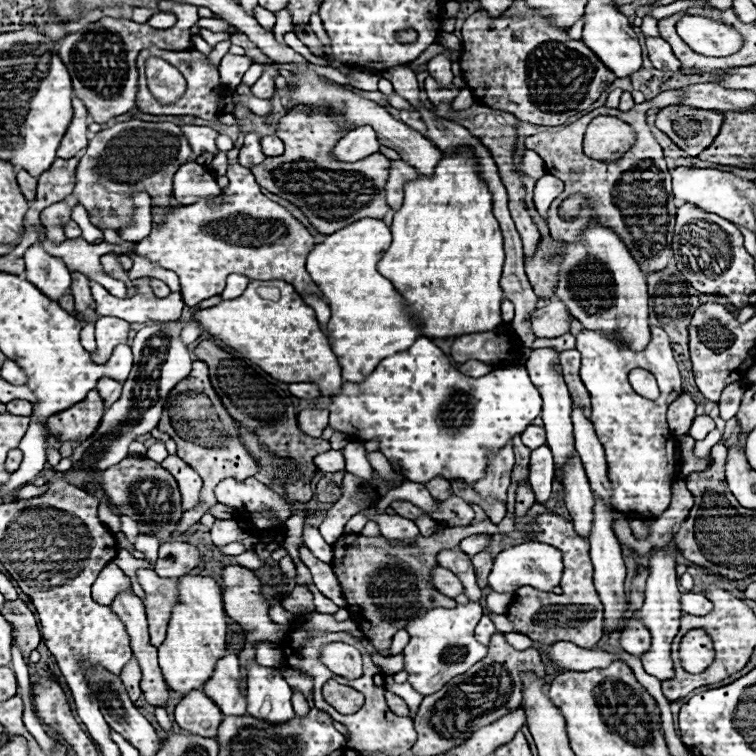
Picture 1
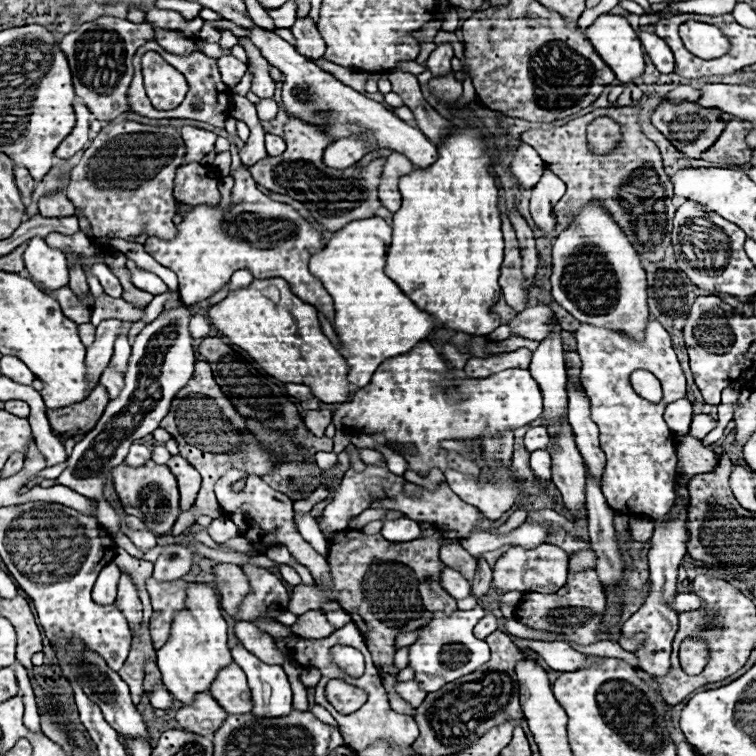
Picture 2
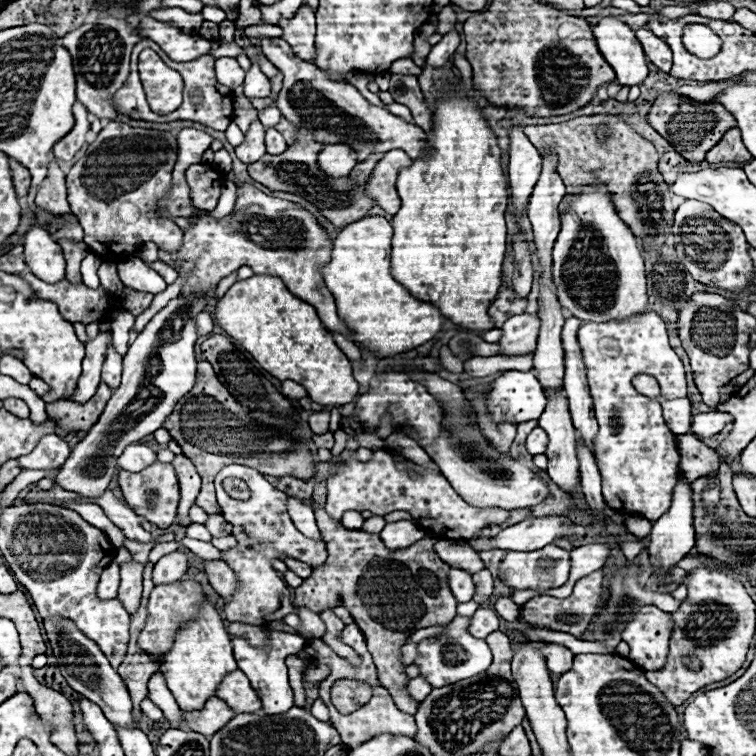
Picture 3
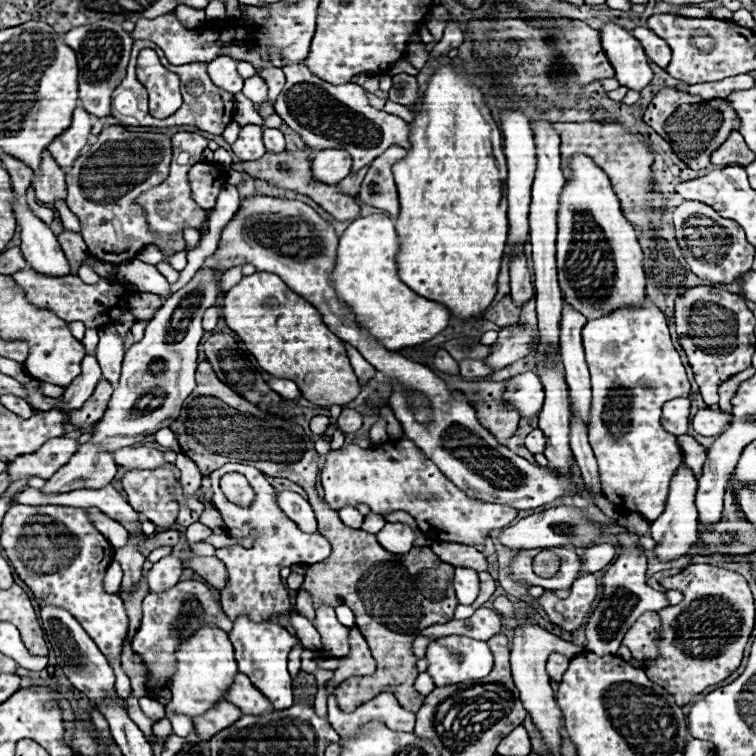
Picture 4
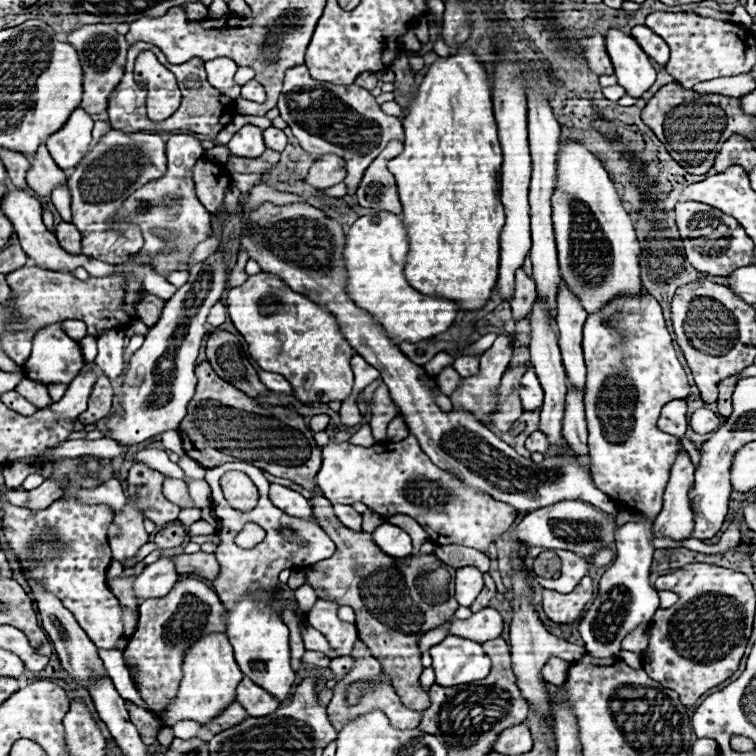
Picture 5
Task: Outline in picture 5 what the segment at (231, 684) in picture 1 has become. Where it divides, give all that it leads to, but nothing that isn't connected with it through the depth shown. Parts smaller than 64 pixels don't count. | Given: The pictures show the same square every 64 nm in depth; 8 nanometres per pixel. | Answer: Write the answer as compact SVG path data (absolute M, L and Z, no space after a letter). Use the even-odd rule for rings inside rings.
M244 676L244 680L238 684L236 692L236 702L240 702L252 718L268 716L280 708L280 700L270 696L264 688L254 684L250 678Z

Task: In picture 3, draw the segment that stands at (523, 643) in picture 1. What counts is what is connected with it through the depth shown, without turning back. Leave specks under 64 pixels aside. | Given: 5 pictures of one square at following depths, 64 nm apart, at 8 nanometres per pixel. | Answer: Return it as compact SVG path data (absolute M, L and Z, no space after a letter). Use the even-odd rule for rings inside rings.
M548 644L546 648L542 648L544 656L546 656L546 664L548 664L548 670L552 674L562 674L566 670L570 670L572 666L572 660L574 660L574 654L562 646L562 644Z

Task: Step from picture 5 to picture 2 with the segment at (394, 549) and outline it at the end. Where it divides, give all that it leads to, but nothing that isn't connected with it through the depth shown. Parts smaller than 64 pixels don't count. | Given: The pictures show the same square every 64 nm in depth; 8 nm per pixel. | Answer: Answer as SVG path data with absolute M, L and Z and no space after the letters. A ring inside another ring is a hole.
M400 518L400 520L384 520L384 526L382 526L382 536L388 540L388 542L412 542L412 540L418 540L422 536L422 530L418 524L414 524L414 520L406 520L406 518Z

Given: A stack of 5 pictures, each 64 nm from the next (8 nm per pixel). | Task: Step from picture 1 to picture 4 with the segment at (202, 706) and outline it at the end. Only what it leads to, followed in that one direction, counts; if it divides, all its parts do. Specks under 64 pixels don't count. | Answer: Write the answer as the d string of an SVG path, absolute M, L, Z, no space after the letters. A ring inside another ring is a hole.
M218 702L210 712L206 712L204 716L192 718L194 720L194 728L198 734L206 734L206 736L214 736L218 734L222 728L228 728L230 724L234 724L234 720L238 720L242 716L240 708L234 708L234 704L230 702Z

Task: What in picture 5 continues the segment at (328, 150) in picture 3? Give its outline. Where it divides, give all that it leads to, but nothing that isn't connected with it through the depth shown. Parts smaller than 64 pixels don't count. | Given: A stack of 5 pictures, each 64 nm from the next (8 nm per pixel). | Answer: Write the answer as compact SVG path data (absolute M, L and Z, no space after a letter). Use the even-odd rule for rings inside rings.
M328 154L312 164L312 168L302 178L302 182L314 190L324 190L324 188L330 188L330 186L342 182L344 176L346 176L344 160L334 154Z

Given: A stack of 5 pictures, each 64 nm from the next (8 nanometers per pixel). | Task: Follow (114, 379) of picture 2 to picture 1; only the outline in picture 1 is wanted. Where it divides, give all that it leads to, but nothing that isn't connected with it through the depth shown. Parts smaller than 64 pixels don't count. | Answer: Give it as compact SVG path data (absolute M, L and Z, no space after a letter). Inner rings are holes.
M102 378L102 380L98 380L98 392L102 392L102 396L104 396L104 402L106 402L106 406L110 406L112 402L116 402L118 398L120 398L120 390L122 390L122 384L118 382L118 380L112 380L112 378Z

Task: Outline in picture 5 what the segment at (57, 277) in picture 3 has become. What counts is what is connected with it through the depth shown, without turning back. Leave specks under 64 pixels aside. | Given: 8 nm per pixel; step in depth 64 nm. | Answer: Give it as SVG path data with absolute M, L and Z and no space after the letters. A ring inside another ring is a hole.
M10 188L10 190L6 192L6 196L2 198L2 210L4 210L4 214L10 218L10 222L14 224L14 230L16 230L16 234L18 234L18 238L20 238L20 244L22 244L24 252L26 252L28 258L32 258L40 268L44 268L44 270L54 270L54 272L64 272L64 270L70 272L70 270L74 270L76 266L84 266L91 276L96 277L109 276L112 273L114 269L113 265L94 259L88 260L86 256L70 256L70 254L66 254L66 252L60 248L58 240L54 242L54 236L46 230L46 226L44 226L44 222L42 222L42 204L40 204L40 200L38 200L36 196L30 196L26 190Z

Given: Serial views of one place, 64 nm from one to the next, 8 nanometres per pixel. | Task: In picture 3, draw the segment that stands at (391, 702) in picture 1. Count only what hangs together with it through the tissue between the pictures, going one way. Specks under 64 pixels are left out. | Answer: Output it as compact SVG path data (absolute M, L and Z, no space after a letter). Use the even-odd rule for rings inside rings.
M316 506L314 512L316 512L320 536L328 546L328 558L322 566L312 568L310 578L306 578L304 584L296 588L294 606L298 610L298 606L304 604L306 608L310 608L314 612L322 612L326 608L336 608L336 606L348 608L354 622L360 626L362 634L366 636L368 650L370 650L370 654L374 658L374 664L378 668L378 684L382 684L392 694L396 706L402 712L414 714L416 708L418 708L418 702L414 698L410 698L410 694L408 694L410 678L406 676L408 666L402 664L402 646L406 644L406 638L410 634L414 634L418 628L426 628L426 626L432 626L432 624L448 624L456 616L458 600L454 600L454 594L450 592L450 586L448 586L450 566L444 564L438 558L438 554L434 552L436 538L426 536L426 538L418 540L416 544L412 544L410 548L390 550L382 544L378 534L368 534L368 532L362 532L362 530L344 528L332 516L326 514L324 506Z

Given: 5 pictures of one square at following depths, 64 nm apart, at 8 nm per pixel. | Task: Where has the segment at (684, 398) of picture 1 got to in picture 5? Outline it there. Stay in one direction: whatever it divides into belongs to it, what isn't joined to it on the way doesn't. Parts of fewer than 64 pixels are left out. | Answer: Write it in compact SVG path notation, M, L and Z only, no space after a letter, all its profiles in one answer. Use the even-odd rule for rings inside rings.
M684 400L668 402L658 418L658 428L666 434L682 438L686 432L686 402Z

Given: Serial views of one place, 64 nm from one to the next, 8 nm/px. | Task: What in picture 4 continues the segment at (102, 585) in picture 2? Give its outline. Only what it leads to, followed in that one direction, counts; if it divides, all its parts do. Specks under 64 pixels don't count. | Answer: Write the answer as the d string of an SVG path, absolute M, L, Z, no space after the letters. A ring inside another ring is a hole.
M112 562L106 570L106 578L104 578L104 590L110 594L116 594L122 582L122 568L118 562Z

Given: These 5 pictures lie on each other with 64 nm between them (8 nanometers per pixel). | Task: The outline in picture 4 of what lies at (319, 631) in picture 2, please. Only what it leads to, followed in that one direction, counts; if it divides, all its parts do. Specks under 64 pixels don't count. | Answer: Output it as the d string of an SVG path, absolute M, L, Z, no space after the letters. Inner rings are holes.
M298 590L296 610L298 610L298 614L306 616L308 620L314 620L314 604L310 602L310 594L306 590Z

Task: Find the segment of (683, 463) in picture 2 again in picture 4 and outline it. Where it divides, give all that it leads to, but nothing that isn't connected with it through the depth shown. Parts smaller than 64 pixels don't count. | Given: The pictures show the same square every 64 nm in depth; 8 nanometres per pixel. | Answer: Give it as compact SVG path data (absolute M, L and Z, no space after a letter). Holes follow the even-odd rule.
M680 436L678 444L684 452L684 462L688 464L688 468L692 468L694 476L700 476L700 470L704 466L704 458L706 458L706 448L702 444L698 444L692 436Z

